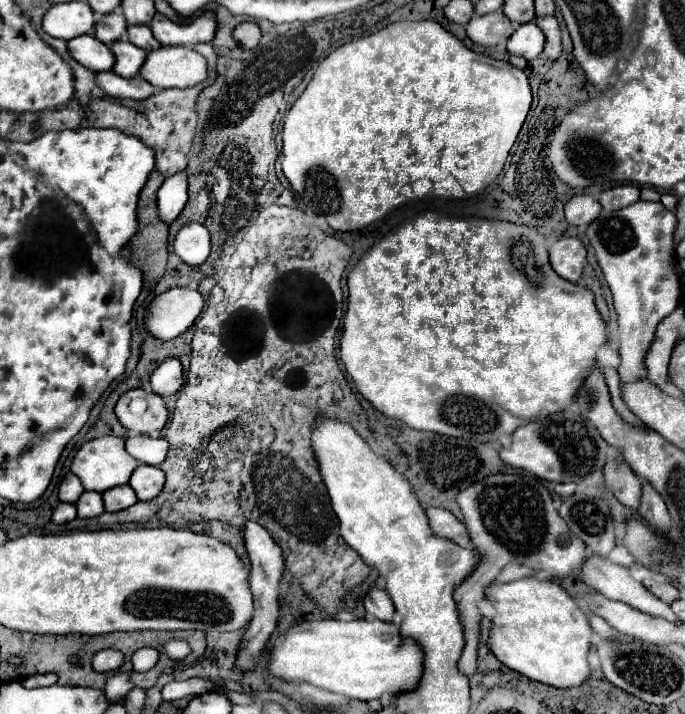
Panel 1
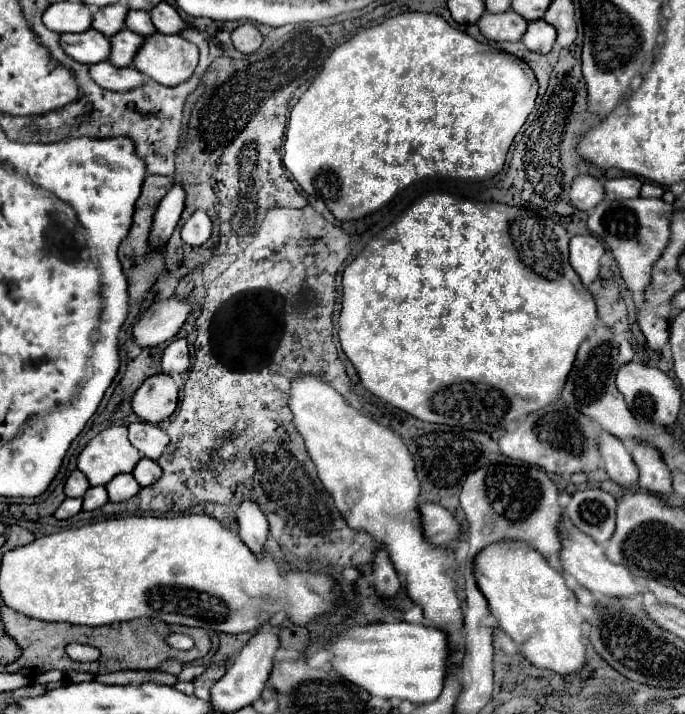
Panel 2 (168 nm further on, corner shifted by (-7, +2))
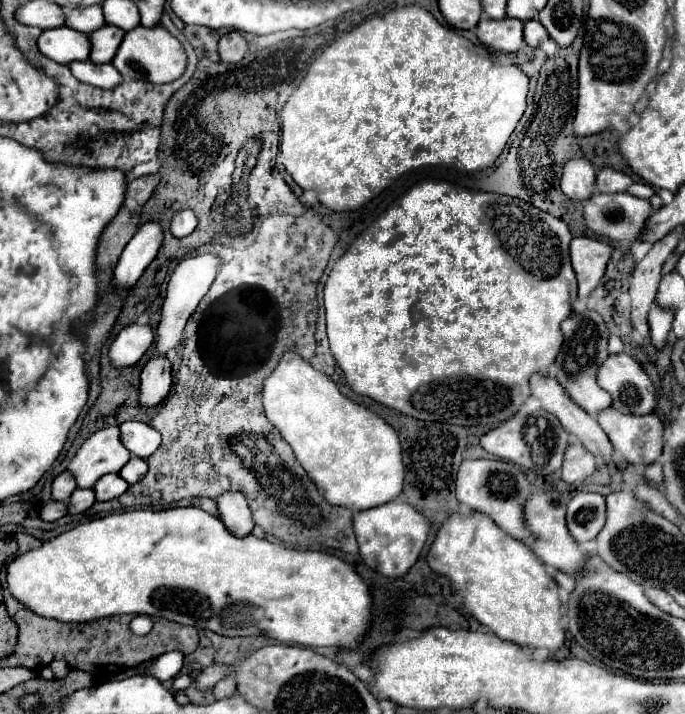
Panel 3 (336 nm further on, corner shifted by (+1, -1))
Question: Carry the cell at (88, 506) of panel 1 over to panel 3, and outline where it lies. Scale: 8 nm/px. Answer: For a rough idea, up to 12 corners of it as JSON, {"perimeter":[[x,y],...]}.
{"perimeter":[[75,489],[69,513],[83,513],[95,503],[93,489]]}

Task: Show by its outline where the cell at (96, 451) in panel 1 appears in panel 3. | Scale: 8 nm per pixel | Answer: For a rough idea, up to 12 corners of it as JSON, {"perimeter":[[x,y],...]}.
{"perimeter":[[119,427],[93,433],[69,463],[81,489],[119,473],[131,453]]}

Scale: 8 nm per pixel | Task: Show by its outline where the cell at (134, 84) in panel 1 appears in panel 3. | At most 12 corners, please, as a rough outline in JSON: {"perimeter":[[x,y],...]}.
{"perimeter":[[75,61],[69,69],[81,83],[113,89],[123,75],[111,63]]}

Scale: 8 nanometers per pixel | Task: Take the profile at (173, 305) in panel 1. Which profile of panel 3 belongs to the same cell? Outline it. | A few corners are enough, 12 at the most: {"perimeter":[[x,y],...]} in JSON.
{"perimeter":[[151,325],[123,327],[109,349],[115,367],[135,365],[151,347]]}

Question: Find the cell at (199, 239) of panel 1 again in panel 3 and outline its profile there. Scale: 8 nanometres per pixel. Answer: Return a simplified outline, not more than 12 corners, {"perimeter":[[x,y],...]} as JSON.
{"perimeter":[[191,209],[179,211],[171,221],[175,237],[187,237],[197,227],[197,217]]}

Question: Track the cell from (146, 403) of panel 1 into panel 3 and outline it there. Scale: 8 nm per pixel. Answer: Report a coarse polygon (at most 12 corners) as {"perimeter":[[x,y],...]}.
{"perimeter":[[169,359],[141,371],[139,407],[157,407],[171,389]]}

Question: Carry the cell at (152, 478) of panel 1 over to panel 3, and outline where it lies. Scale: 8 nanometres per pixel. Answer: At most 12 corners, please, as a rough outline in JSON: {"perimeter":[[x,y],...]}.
{"perimeter":[[137,457],[119,471],[129,485],[143,479],[147,463]]}

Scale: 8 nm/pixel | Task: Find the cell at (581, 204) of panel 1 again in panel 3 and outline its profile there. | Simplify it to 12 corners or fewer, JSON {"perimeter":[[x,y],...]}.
{"perimeter":[[587,159],[563,167],[561,191],[571,201],[595,195],[595,167]]}

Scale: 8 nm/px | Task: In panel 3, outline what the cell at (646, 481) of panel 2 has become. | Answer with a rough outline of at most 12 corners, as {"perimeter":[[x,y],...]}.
{"perimeter":[[597,415],[615,451],[637,469],[663,451],[657,415]]}

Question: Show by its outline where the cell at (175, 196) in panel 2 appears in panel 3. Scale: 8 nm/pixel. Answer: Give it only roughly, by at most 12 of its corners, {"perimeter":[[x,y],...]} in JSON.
{"perimeter":[[147,221],[115,267],[115,285],[129,289],[157,257],[163,227]]}

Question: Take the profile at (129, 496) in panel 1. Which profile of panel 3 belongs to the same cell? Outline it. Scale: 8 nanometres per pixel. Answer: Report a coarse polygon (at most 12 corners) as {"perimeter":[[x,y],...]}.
{"perimeter":[[117,473],[103,475],[93,487],[97,501],[121,497],[129,483]]}

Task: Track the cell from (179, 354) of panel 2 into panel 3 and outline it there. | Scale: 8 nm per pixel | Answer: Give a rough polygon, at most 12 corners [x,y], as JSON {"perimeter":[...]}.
{"perimeter":[[215,255],[183,259],[167,285],[157,353],[169,357],[211,287]]}

